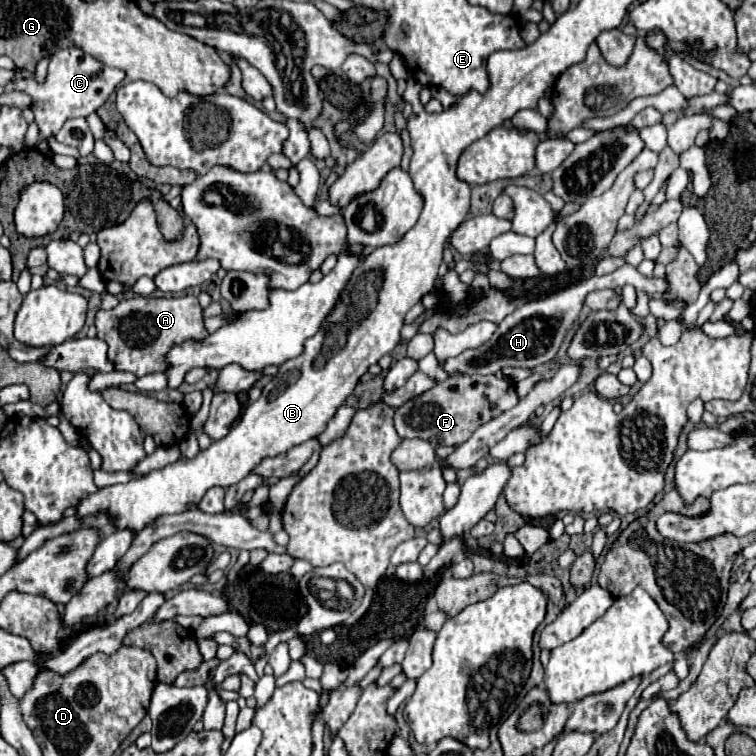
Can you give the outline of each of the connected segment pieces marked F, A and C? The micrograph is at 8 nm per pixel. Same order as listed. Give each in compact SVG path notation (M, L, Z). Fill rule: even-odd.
M461 375L449 377L447 381L437 383L427 393L409 399L399 409L395 409L395 429L401 439L427 439L437 445L461 445L471 433L487 423L491 417L517 405L515 385L509 379L497 379L495 375Z
M195 295L183 297L131 297L121 299L117 307L95 315L97 337L105 339L109 345L109 357L115 361L115 369L131 371L137 377L147 373L165 371L169 367L167 353L171 347L181 345L189 339L205 339L209 333L203 327L203 309Z
M71 47L51 55L47 77L43 83L31 79L31 71L15 69L15 77L11 79L11 85L15 91L23 91L31 97L31 111L35 115L39 133L43 137L51 137L51 135L57 135L57 131L63 127L67 119L87 117L95 113L123 79L125 79L125 73L121 69L107 67L99 63L95 57L83 53L81 49Z

